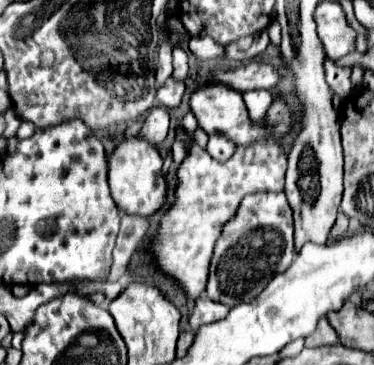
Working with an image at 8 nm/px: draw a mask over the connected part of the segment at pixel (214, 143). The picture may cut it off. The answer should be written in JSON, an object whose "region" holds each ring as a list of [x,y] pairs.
{"region":[[[212,135],[210,137],[210,141],[208,141],[208,153],[214,157],[214,159],[218,159],[218,161],[226,161],[232,153],[234,153],[234,149],[236,149],[236,145],[230,141],[230,139],[226,139],[226,137],[222,137],[222,135]]]}

